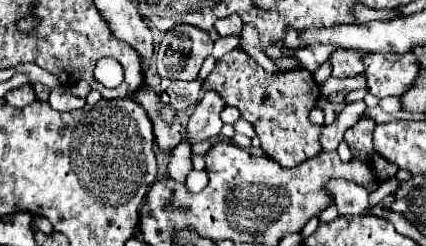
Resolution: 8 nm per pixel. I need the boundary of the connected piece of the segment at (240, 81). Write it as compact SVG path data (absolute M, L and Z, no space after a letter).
M233 49L217 61L215 69L203 81L203 91L217 91L227 105L239 107L241 117L255 127L255 133L261 139L261 149L279 165L295 167L321 153L321 127L307 119L307 113L319 99L319 85L307 69L267 73L243 49Z

